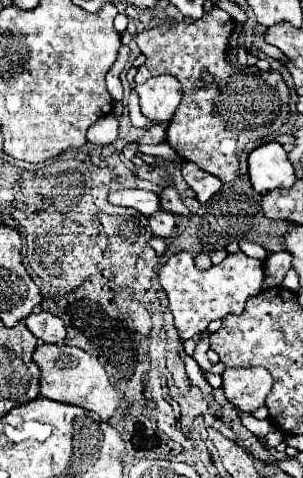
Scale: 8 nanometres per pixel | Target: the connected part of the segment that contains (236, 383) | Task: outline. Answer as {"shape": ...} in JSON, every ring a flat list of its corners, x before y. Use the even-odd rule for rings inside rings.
{"shape":[[227,368,223,374,225,398,243,412,255,412,265,406,273,378,267,368]]}

